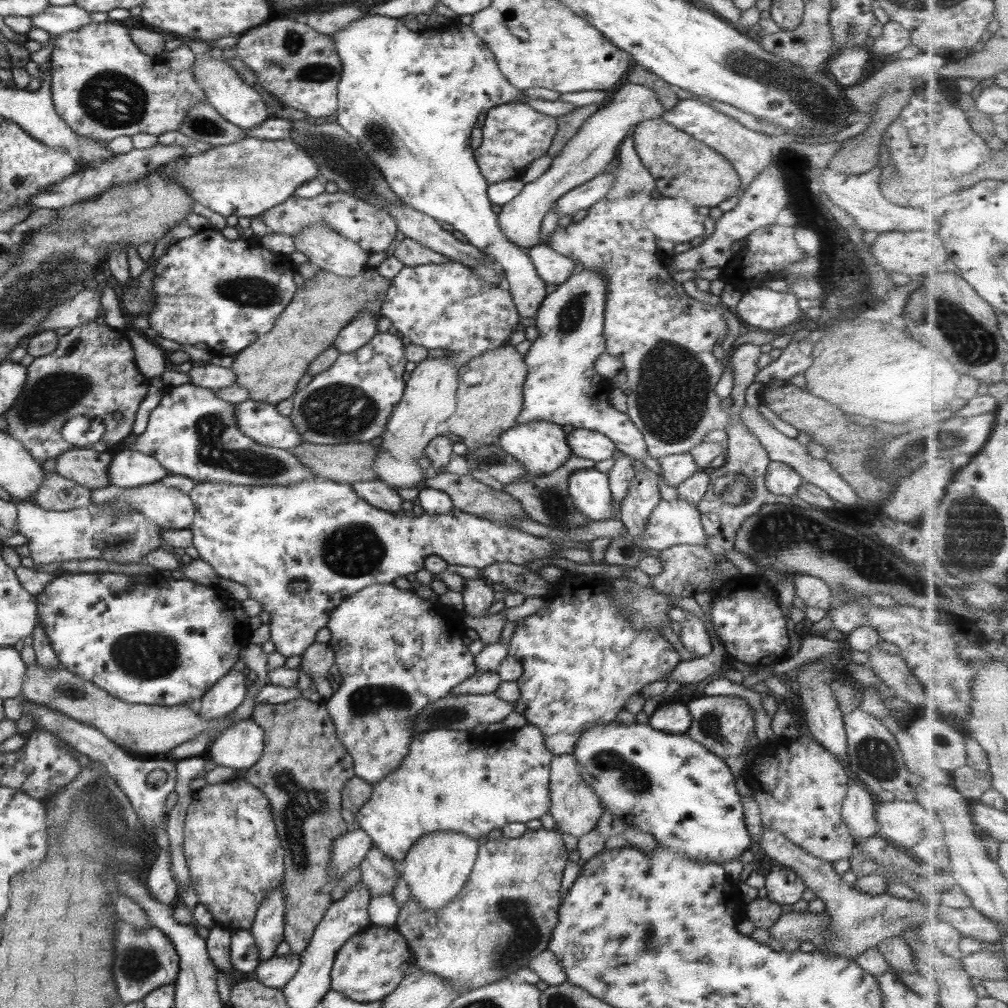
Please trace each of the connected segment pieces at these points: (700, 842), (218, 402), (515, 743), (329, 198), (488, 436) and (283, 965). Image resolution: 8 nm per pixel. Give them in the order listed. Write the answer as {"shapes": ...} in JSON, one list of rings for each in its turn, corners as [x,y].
{"shapes":[[[[616,721],[611,724],[601,724],[588,728],[582,732],[577,739],[575,749],[573,749],[573,760],[577,764],[577,774],[581,778],[583,784],[587,784],[595,796],[602,804],[602,812],[608,813],[612,819],[618,818],[627,827],[633,827],[641,832],[651,834],[657,842],[657,846],[668,848],[670,851],[677,851],[678,854],[688,856],[691,860],[707,861],[722,865],[726,860],[733,860],[751,845],[751,838],[746,831],[743,817],[743,809],[741,808],[740,797],[736,794],[735,778],[731,770],[725,765],[720,757],[703,748],[702,744],[691,740],[684,734],[669,734],[661,732],[653,727],[645,726],[645,724],[631,724],[631,726],[619,725]]],[[[189,382],[178,386],[164,385],[163,396],[159,404],[151,410],[145,430],[136,436],[135,450],[157,460],[169,474],[186,476],[197,483],[220,482],[237,486],[269,486],[299,484],[302,480],[315,477],[314,472],[300,463],[291,451],[257,444],[243,435],[233,420],[233,409],[235,404],[223,402],[212,390]]],[[[528,723],[506,733],[483,732],[476,735],[470,731],[447,729],[433,729],[427,732],[420,732],[410,741],[409,751],[405,754],[405,759],[401,761],[401,765],[397,766],[397,769],[393,769],[385,779],[381,779],[381,781],[372,786],[369,799],[365,801],[365,804],[361,805],[359,811],[355,812],[353,819],[359,825],[359,829],[371,839],[373,846],[377,847],[383,855],[389,857],[393,862],[402,861],[409,847],[421,835],[431,834],[431,832],[457,832],[457,834],[477,839],[479,836],[487,835],[493,829],[501,830],[504,824],[511,824],[511,822],[525,823],[529,822],[529,820],[539,819],[544,814],[547,814],[550,807],[548,788],[549,766],[553,756],[555,755],[545,748],[541,731]]],[[[341,191],[321,194],[313,198],[299,198],[291,195],[281,204],[276,204],[262,213],[262,221],[271,233],[294,235],[301,227],[321,221],[329,225],[339,235],[357,243],[367,254],[385,251],[394,239],[395,221],[381,211],[357,197],[349,196]]],[[[505,345],[471,357],[457,369],[459,377],[469,370],[477,370],[481,372],[482,379],[475,386],[469,386],[459,378],[455,410],[446,420],[443,428],[459,436],[462,443],[467,446],[467,450],[475,450],[483,445],[495,443],[502,432],[515,425],[515,420],[521,412],[522,386],[526,377],[523,356],[515,348]]],[[[289,952],[283,956],[273,956],[259,961],[253,970],[253,978],[263,986],[282,989],[283,985],[296,973],[299,963],[299,954]]]]}

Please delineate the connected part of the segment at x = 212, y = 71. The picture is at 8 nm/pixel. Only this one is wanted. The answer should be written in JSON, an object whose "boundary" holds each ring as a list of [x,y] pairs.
{"boundary":[[[207,53],[194,56],[193,79],[200,85],[206,102],[223,117],[223,120],[237,125],[237,128],[250,129],[269,117],[267,105],[251,85],[247,85],[241,76],[231,68],[227,60],[213,58]]]}

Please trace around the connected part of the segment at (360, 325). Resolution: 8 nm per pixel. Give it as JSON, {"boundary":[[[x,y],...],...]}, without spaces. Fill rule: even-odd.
{"boundary":[[[359,313],[357,317],[353,317],[335,337],[333,348],[337,349],[337,353],[351,353],[367,344],[367,342],[378,333],[375,325],[377,319],[369,313]]]}

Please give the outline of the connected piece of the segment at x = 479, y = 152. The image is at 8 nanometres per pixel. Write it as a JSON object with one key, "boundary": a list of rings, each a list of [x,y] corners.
{"boundary":[[[521,101],[500,104],[486,112],[482,130],[482,141],[473,156],[480,173],[488,183],[505,179],[520,179],[526,166],[535,158],[546,154],[555,136],[555,117],[533,110]]]}

